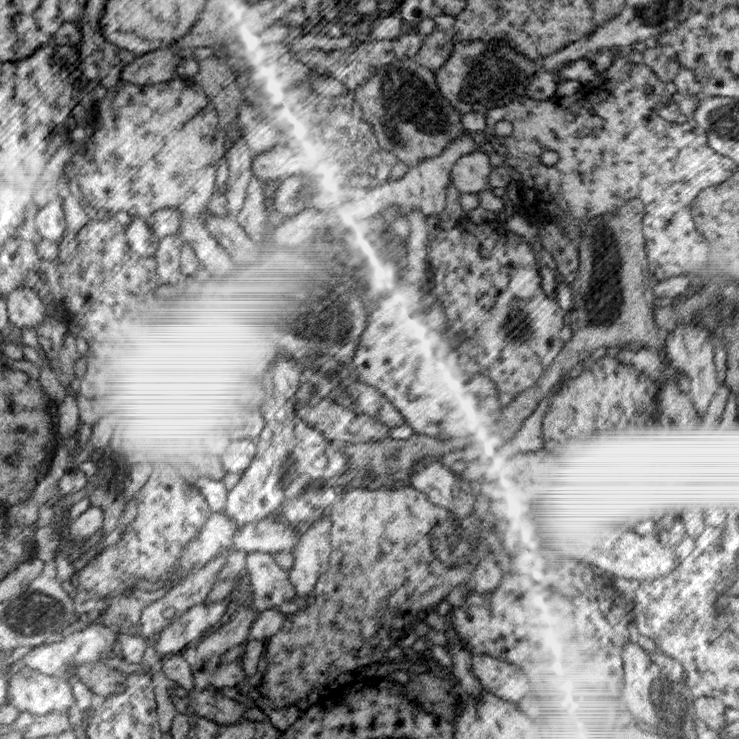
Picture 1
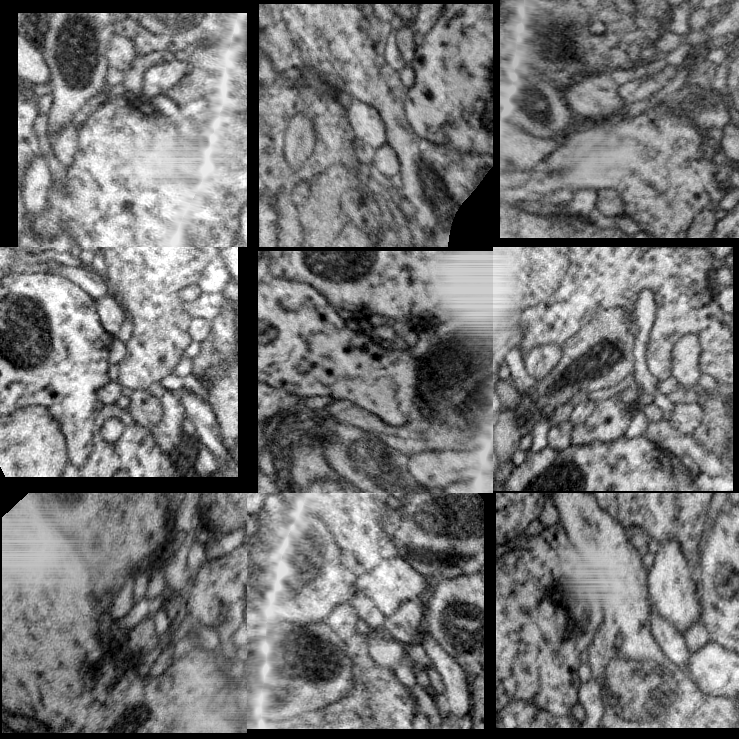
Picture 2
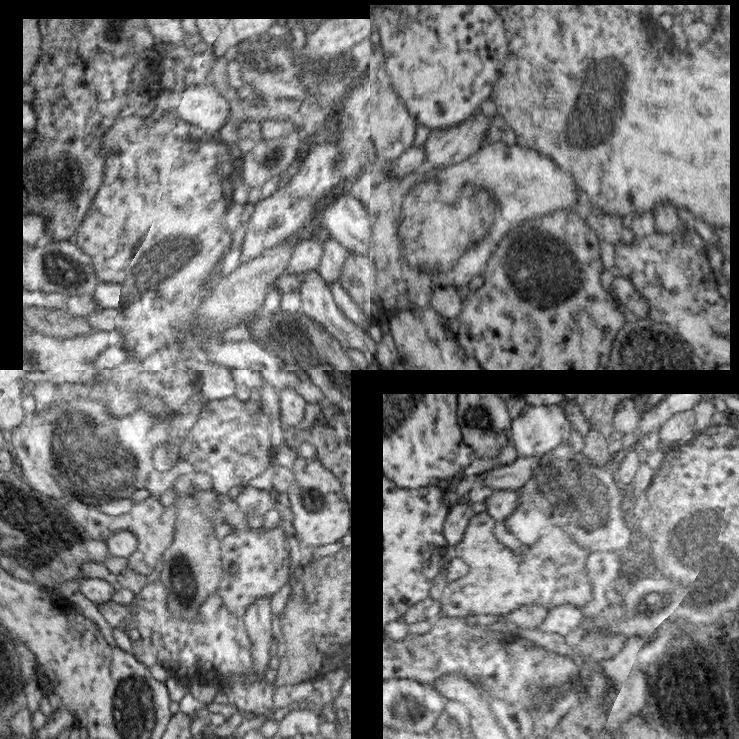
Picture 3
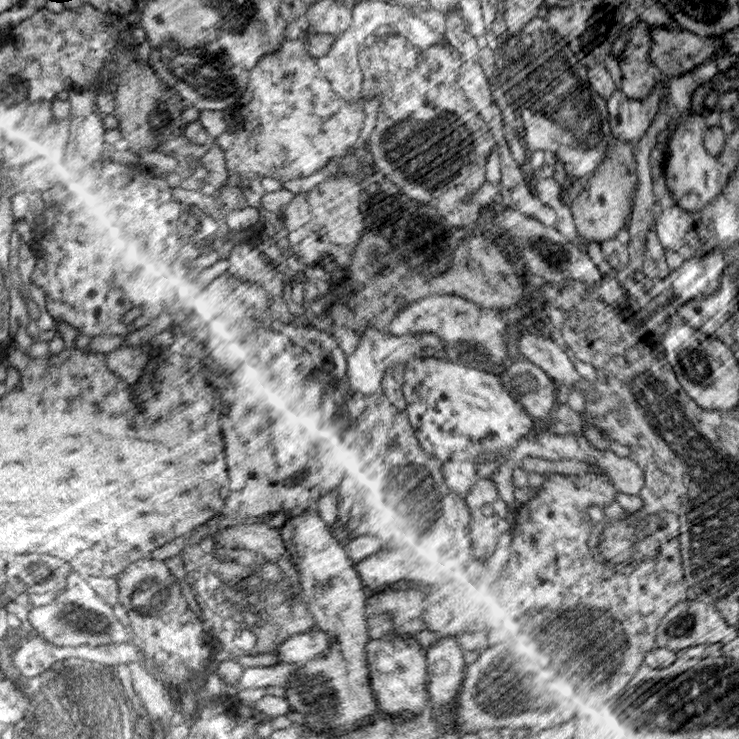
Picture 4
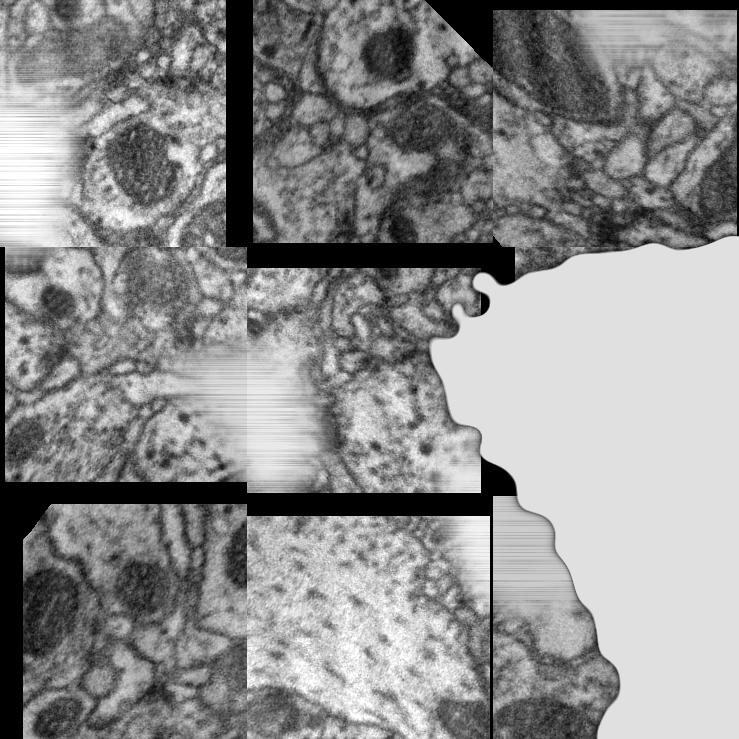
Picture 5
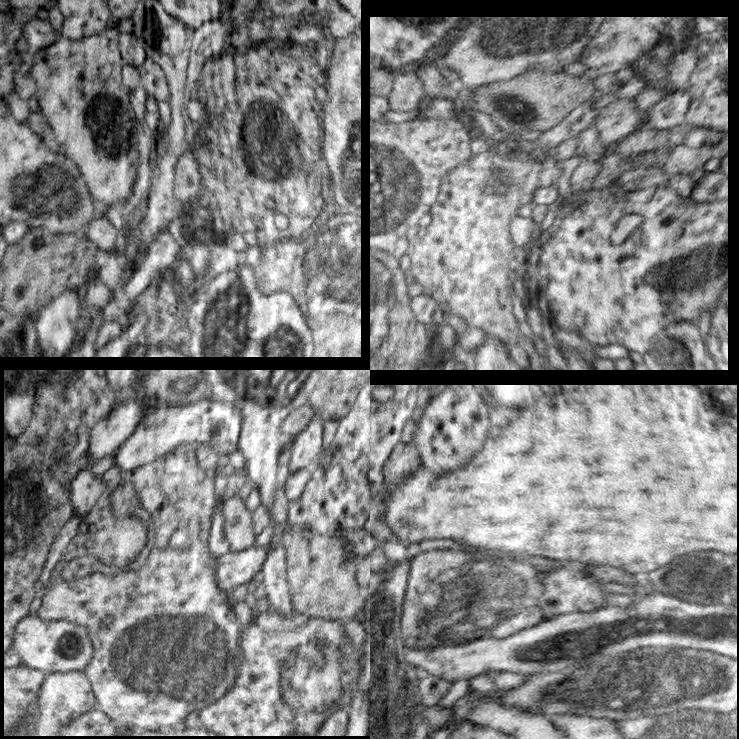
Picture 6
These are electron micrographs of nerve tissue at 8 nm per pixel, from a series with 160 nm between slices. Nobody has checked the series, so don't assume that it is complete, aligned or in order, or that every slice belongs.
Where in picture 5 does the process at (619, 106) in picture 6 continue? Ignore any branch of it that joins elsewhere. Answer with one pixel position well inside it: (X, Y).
(457, 295)

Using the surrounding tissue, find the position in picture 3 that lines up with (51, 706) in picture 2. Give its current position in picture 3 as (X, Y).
(686, 158)

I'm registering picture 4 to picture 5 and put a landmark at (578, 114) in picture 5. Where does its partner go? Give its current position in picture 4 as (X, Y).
(515, 708)

